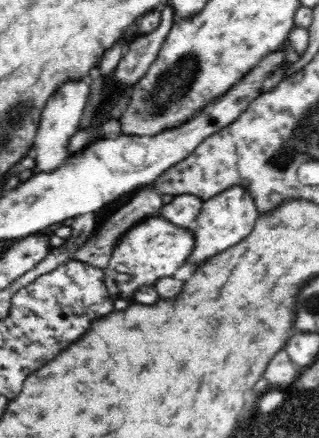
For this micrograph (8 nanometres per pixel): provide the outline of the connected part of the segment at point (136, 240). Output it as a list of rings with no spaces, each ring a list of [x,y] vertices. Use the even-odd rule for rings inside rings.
[[[147,216],[131,227],[116,242],[110,262],[103,269],[104,285],[112,300],[123,298],[129,302],[140,286],[155,284],[162,276],[174,276],[180,264],[186,264],[194,250],[194,233],[190,229],[170,224],[162,216]]]

